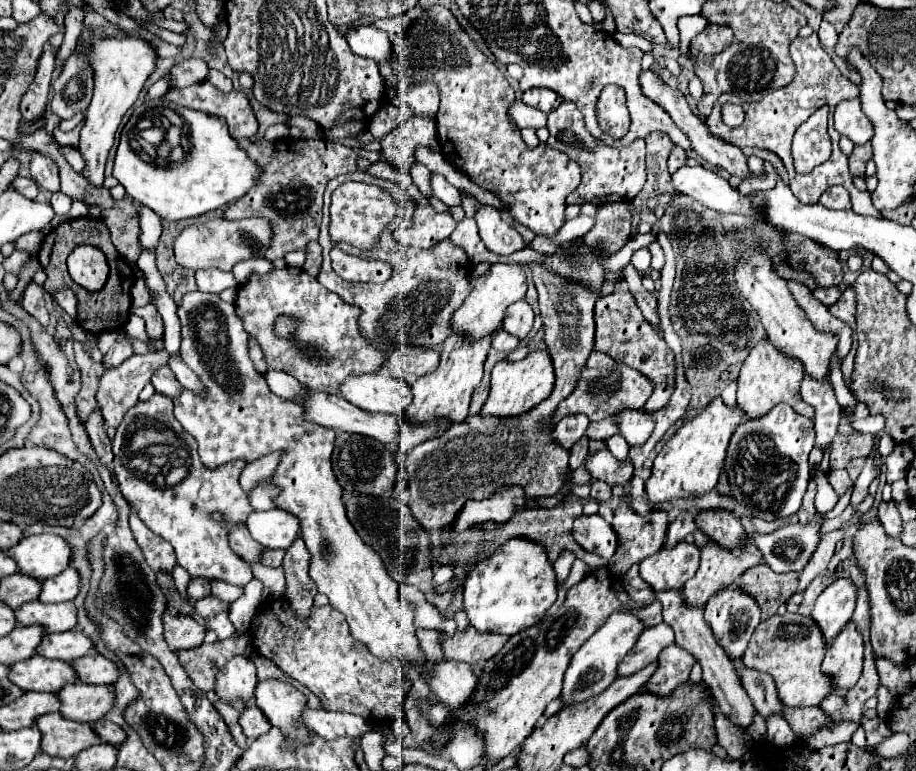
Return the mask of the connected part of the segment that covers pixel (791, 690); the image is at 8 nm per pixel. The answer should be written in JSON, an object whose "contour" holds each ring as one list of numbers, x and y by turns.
{"contour":[[783,613,757,625,741,661,747,669,767,671,775,679,779,701,785,707,807,707,819,705,823,697,831,693,831,679,825,679,821,673,823,655,825,643,819,635,819,627,815,627,815,621,799,613]]}

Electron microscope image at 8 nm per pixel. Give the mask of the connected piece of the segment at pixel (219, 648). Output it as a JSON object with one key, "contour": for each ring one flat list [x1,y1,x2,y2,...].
{"contour":[[237,633,225,641,219,641,215,645,201,643,193,649,175,651,185,673,201,691,213,691,215,689,215,675,221,669,221,662,227,662,238,654,250,652,248,635]]}

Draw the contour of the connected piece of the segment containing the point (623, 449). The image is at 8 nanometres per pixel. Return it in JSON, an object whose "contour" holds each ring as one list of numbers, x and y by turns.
{"contour":[[621,433,613,435,613,437,607,439,605,443,607,443,607,449,609,449,615,457,619,457,619,461,623,461,623,459,629,455,629,445,627,445,627,441,623,439]]}

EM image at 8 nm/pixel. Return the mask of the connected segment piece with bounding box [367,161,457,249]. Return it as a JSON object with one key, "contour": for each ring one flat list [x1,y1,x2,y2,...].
{"contour":[[373,163,367,169,369,175,373,177,381,177,387,179,399,187,403,187,411,201,415,203,415,213,411,219,411,227,407,229,395,229,393,237,397,239,397,243,401,245,409,245,409,247,419,247,419,249,429,249,435,243,447,239,451,235,451,231,457,227,457,223,453,221,451,215,445,213,437,213,429,201,419,193,417,185,411,181,411,177,403,177,397,171,393,171,393,167,387,167,387,163]]}

